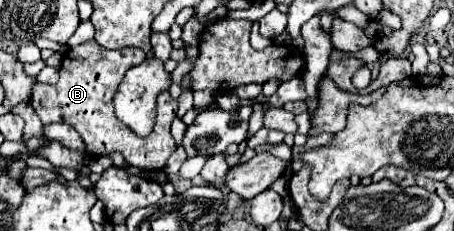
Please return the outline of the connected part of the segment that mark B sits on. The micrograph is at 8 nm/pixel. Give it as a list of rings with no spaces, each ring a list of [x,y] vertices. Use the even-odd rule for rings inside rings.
[[[95,39],[85,41],[73,49],[69,49],[63,57],[61,65],[61,77],[55,85],[45,85],[35,81],[31,89],[31,105],[39,119],[49,125],[55,121],[69,123],[77,129],[81,139],[85,141],[89,155],[99,157],[111,151],[117,151],[125,157],[129,165],[139,165],[143,171],[161,171],[171,157],[171,153],[177,149],[177,143],[171,135],[171,123],[177,117],[178,102],[173,99],[168,91],[164,91],[157,98],[157,117],[153,131],[149,137],[137,137],[129,131],[113,113],[113,95],[117,91],[117,85],[125,77],[125,71],[137,63],[145,61],[145,53],[137,47],[125,47],[119,51],[111,51],[101,47]]]

